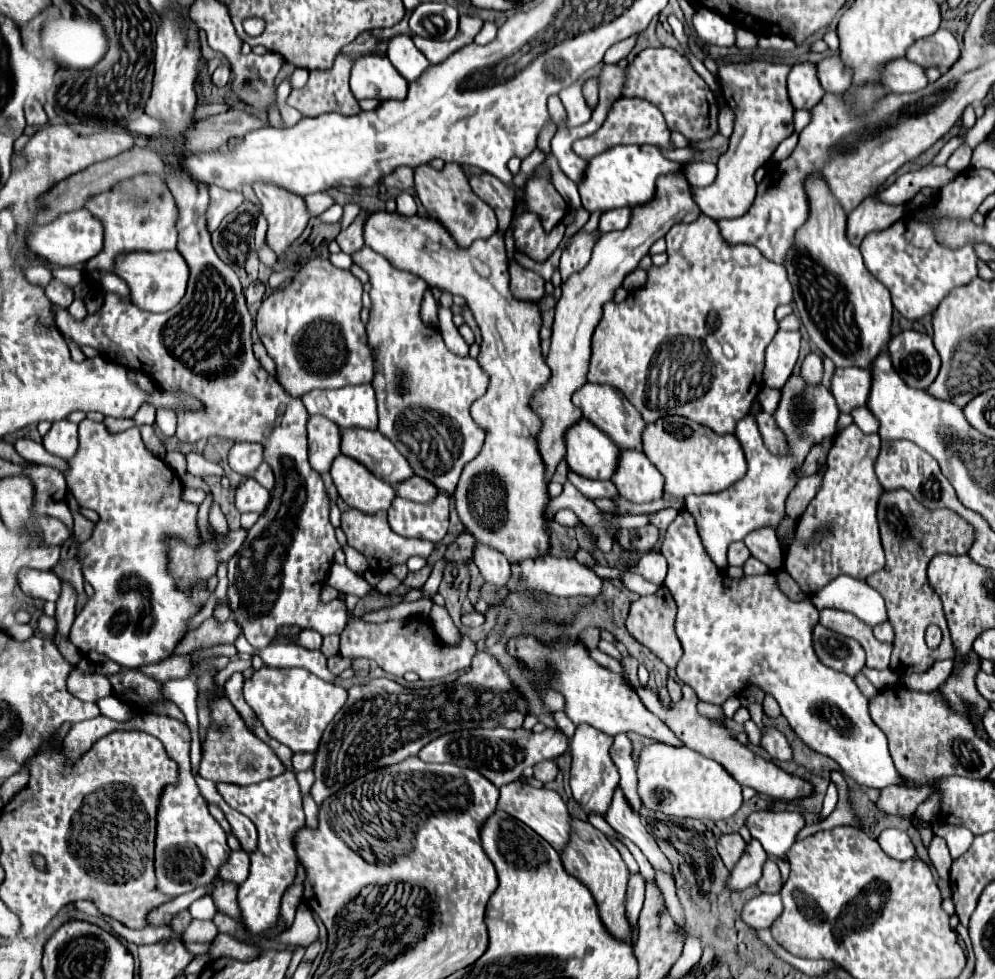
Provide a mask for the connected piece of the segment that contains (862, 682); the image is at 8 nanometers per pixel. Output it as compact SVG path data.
M857 674L857 676L855 676L855 682L857 682L859 690L861 690L867 698L871 698L871 696L877 694L877 688L875 688L867 678L865 678L865 674Z

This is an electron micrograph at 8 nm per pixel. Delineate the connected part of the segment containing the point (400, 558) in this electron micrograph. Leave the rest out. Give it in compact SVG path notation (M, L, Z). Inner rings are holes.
M349 510L341 516L341 528L347 536L347 542L349 546L353 546L355 550L359 550L371 570L375 570L377 574L387 574L393 566L397 564L403 564L407 562L411 556L423 556L423 558L429 558L429 554L433 552L435 544L433 542L427 542L427 540L419 540L419 538L405 538L405 536L399 536L391 530L389 522L387 522L387 512L379 512L379 514L363 514L359 510Z

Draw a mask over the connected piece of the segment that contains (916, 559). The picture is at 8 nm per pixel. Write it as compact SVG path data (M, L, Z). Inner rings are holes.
M903 488L885 490L881 494L877 504L877 520L881 544L885 550L885 566L873 572L865 582L885 598L889 612L887 618L895 630L891 670L899 676L925 672L933 662L955 656L941 600L931 590L927 580L927 564L939 552L967 554L967 548L973 542L973 530L967 522L961 522L961 518L951 514L949 510L925 510ZM929 624L941 626L943 632L943 642L935 650L927 648L925 644L925 630Z

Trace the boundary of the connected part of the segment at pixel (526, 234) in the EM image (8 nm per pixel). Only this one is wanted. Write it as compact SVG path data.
M531 212L515 214L509 228L513 232L515 248L535 262L545 262L553 254L553 250L559 246L561 238L563 238L563 232L565 232L565 224L559 222L547 234L543 230L539 218Z

